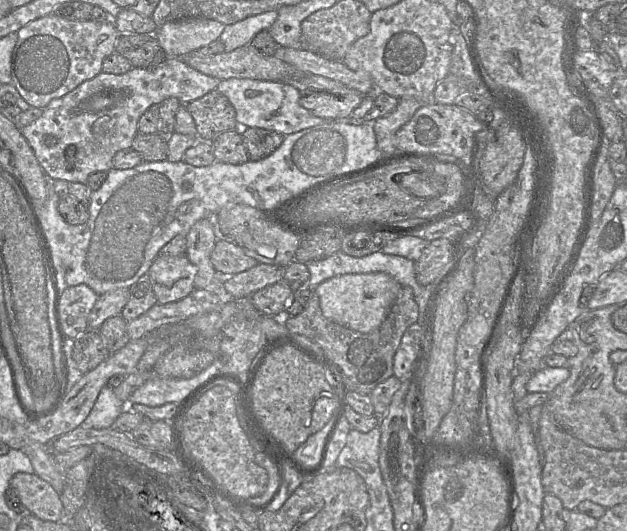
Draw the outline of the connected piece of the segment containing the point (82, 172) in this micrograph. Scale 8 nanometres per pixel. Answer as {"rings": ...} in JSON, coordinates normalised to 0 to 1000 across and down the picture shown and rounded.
{"rings":[[[270,107],[241,130],[211,126],[193,141],[161,136],[102,181],[81,188],[69,205],[67,217],[32,247],[53,281],[59,303],[77,335],[137,345],[144,328],[182,316],[179,301],[182,292],[211,275],[214,258],[220,250],[222,224],[239,200],[255,196],[271,183],[282,185],[290,198],[300,196],[343,169],[351,153],[348,147],[314,134],[290,109],[282,107]]]}

